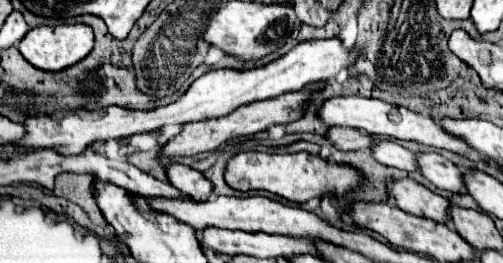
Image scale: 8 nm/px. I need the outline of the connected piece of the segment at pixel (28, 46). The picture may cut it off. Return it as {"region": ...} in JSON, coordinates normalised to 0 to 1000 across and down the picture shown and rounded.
{"region":[[[119,91],[119,99],[72,99],[40,152],[36,190],[64,243],[83,266],[123,266],[155,228],[163,228],[187,167],[187,122],[175,91]]]}

